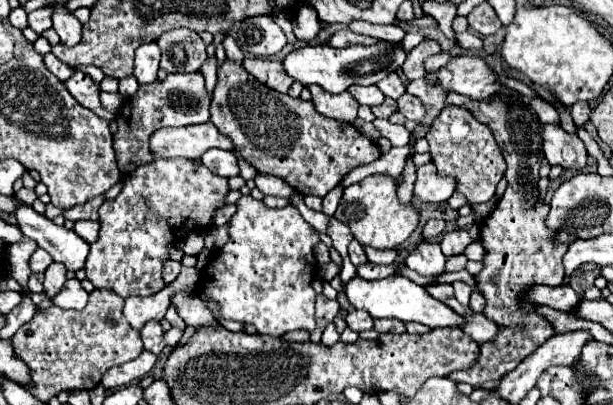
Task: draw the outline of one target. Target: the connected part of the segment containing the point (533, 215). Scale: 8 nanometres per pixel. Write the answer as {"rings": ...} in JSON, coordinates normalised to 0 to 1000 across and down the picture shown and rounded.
{"rings":[[[732,230],[729,249],[736,259],[752,259],[772,274],[785,304],[798,309],[804,323],[824,402],[824,442],[827,442],[827,472],[814,491],[814,511],[785,551],[785,605],[791,615],[788,635],[788,664],[775,679],[775,699],[781,723],[794,738],[791,778],[801,783],[814,807],[824,807],[811,837],[801,837],[798,847],[781,852],[781,881],[778,896],[765,916],[742,916],[732,926],[742,946],[765,946],[772,956],[791,956],[804,960],[811,941],[837,916],[860,877],[866,877],[876,857],[883,857],[896,832],[902,832],[905,812],[902,802],[873,768],[853,768],[856,748],[856,719],[863,719],[873,704],[896,704],[909,709],[918,694],[918,649],[915,635],[928,615],[928,600],[909,600],[909,575],[896,560],[889,560],[889,541],[896,531],[896,506],[889,506],[879,491],[879,412],[876,402],[876,373],[883,373],[883,299],[866,269],[863,244],[847,244],[837,235],[814,230],[811,244],[798,249],[772,249],[759,235]]]}

